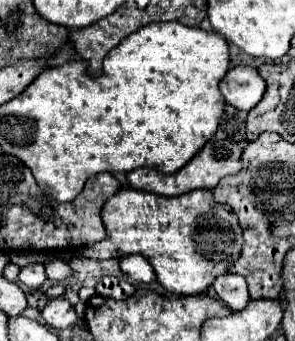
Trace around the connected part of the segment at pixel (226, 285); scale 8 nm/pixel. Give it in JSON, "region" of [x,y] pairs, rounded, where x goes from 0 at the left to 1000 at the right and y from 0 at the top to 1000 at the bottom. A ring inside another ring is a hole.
{"region":[[[753,804],[725,821],[719,833],[732,868],[786,909],[820,909],[841,886],[847,886],[847,862],[841,862],[841,839],[834,839],[834,821],[807,804]]]}

